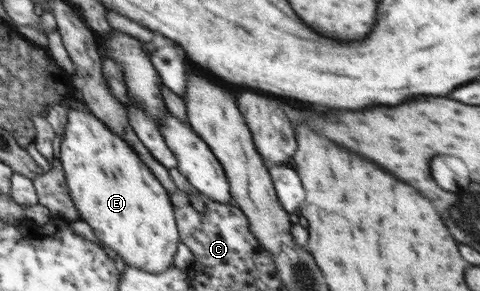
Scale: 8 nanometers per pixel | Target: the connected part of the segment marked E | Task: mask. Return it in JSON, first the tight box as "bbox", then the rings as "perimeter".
{"bbox":[60,110,179,273],"perimeter":[[[70,110],[61,138],[60,158],[69,195],[96,237],[113,249],[130,267],[148,273],[162,273],[174,263],[179,243],[174,206],[159,179],[152,175],[144,159],[112,132],[95,113]]]}

